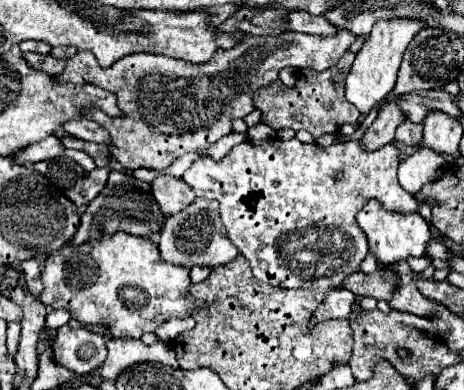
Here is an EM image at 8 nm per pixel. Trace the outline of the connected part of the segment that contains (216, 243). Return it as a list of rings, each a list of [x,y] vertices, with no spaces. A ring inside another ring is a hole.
[[[202,197],[194,199],[190,207],[184,207],[182,211],[166,217],[162,231],[160,231],[160,241],[158,249],[164,261],[182,265],[182,267],[192,267],[192,265],[208,265],[208,267],[220,267],[230,263],[240,251],[230,243],[230,237],[226,235],[226,227],[220,219],[218,203],[206,201]]]

